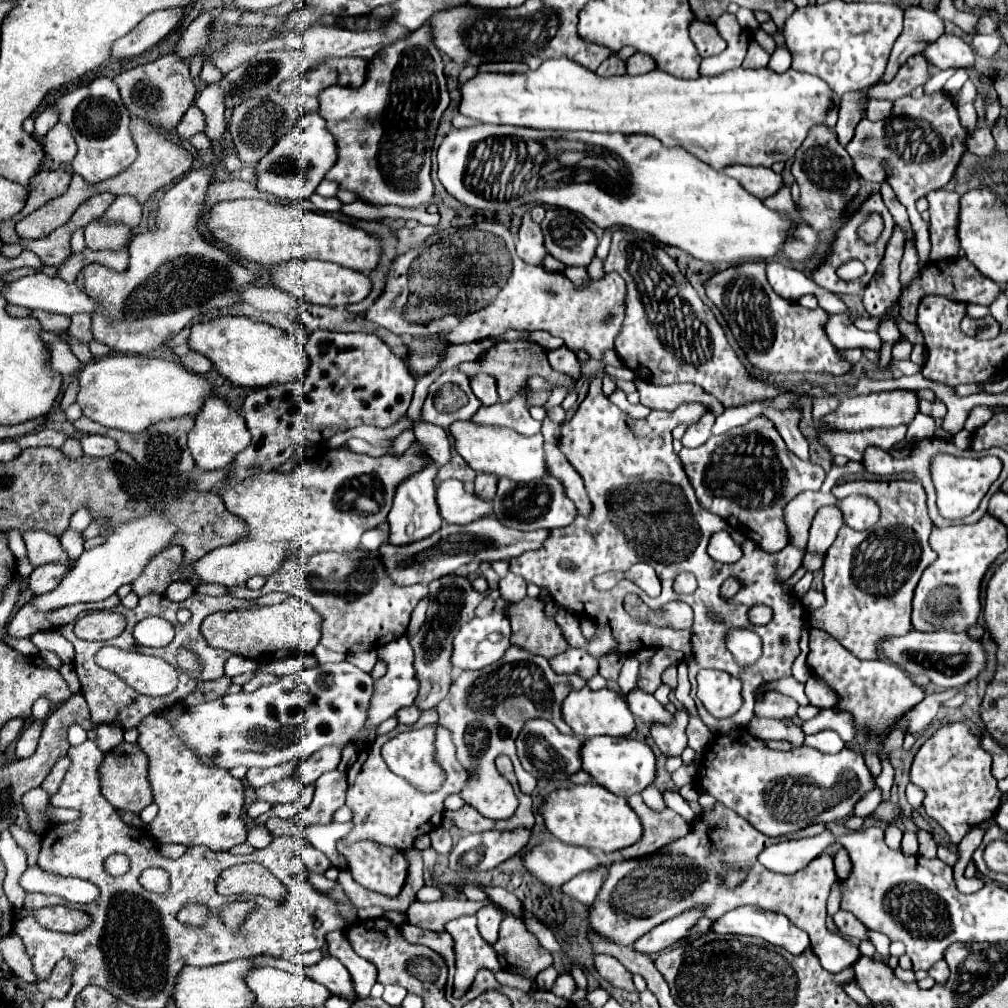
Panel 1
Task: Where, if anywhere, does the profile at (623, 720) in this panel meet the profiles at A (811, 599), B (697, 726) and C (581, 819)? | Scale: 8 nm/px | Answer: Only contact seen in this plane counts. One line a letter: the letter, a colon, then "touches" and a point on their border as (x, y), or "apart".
A: apart
B: apart
C: apart

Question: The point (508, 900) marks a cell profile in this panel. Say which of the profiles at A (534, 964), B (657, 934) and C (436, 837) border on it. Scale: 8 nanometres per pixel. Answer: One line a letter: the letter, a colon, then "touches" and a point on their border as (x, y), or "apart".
A: touches (514, 915)
B: apart
C: apart

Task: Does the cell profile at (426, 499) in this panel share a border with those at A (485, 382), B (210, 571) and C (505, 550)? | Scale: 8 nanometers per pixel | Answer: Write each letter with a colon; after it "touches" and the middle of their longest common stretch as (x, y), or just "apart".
A: apart
B: touches (399, 483)
C: touches (416, 540)

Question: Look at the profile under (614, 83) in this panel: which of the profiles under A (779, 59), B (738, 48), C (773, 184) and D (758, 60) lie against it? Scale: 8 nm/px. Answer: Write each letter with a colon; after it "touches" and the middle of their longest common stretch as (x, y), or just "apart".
A: touches (777, 72)
B: touches (720, 72)
C: touches (747, 165)
D: touches (753, 67)

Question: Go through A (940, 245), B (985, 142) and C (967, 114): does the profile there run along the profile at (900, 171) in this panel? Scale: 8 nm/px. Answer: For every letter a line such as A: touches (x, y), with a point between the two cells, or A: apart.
A: touches (930, 241)
B: touches (966, 141)
C: touches (960, 120)

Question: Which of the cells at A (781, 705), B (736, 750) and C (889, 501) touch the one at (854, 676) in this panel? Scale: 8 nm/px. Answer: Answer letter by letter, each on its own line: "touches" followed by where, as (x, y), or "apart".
A: apart
B: touches (861, 754)
C: touches (843, 645)

